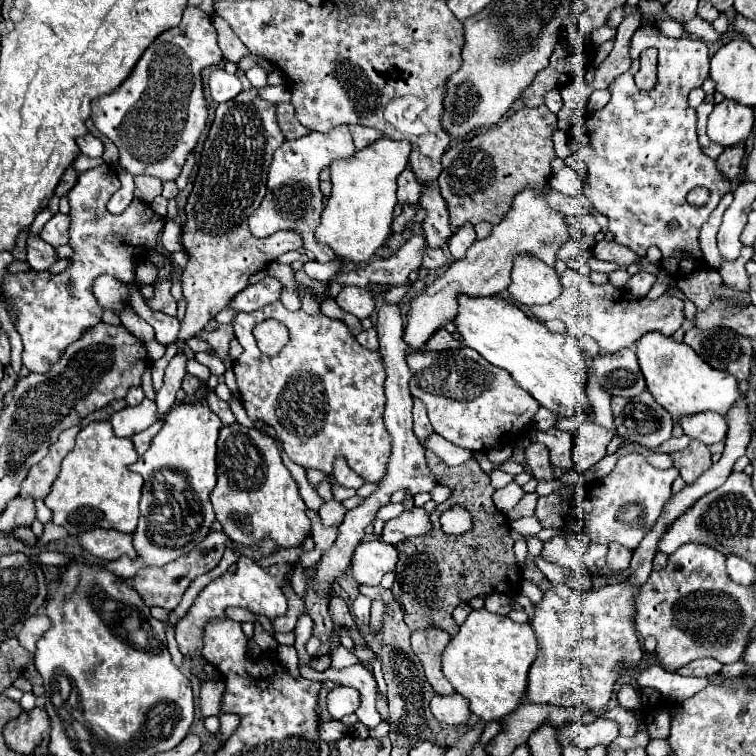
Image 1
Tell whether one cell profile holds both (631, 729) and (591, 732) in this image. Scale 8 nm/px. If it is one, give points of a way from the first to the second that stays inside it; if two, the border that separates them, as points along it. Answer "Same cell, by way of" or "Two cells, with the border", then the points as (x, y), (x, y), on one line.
Two cells, with the border (601, 714), (604, 717), (604, 719), (616, 721), (616, 723), (618, 723), (618, 730), (620, 736)

